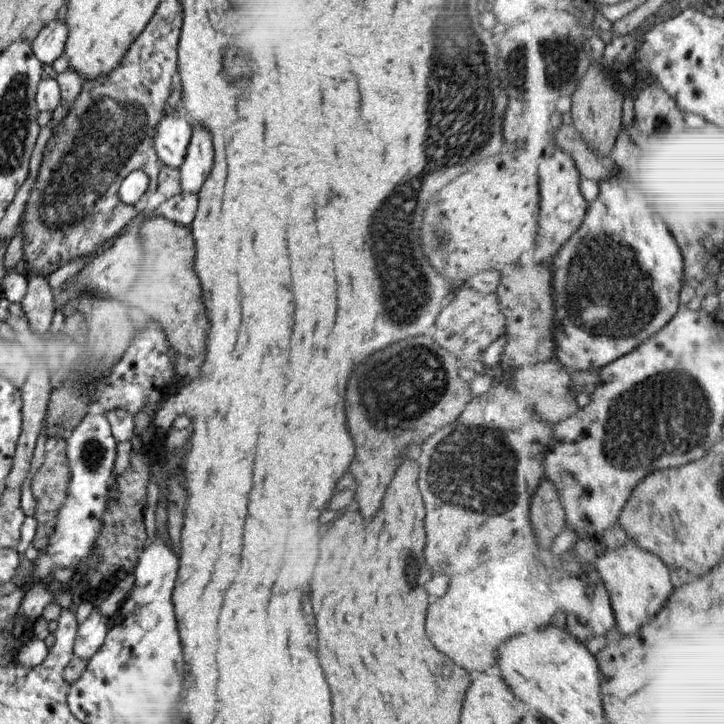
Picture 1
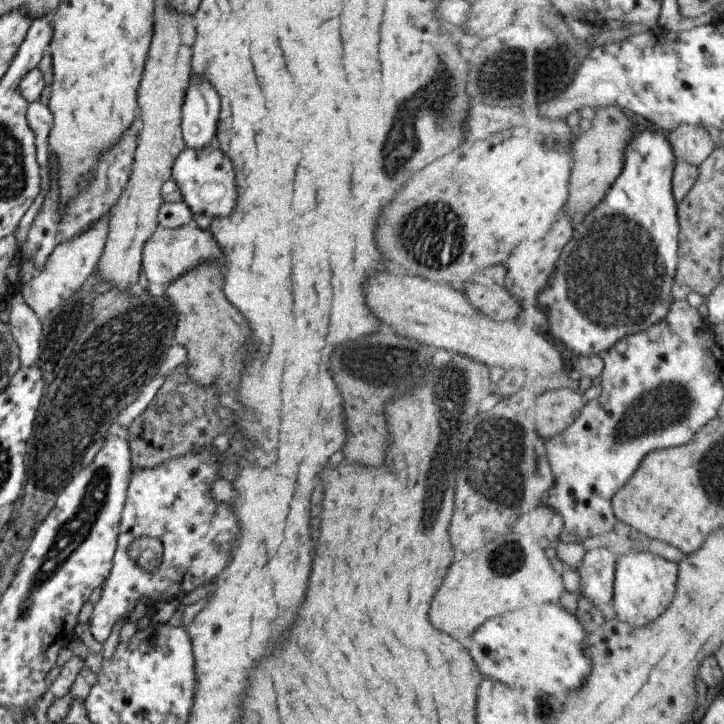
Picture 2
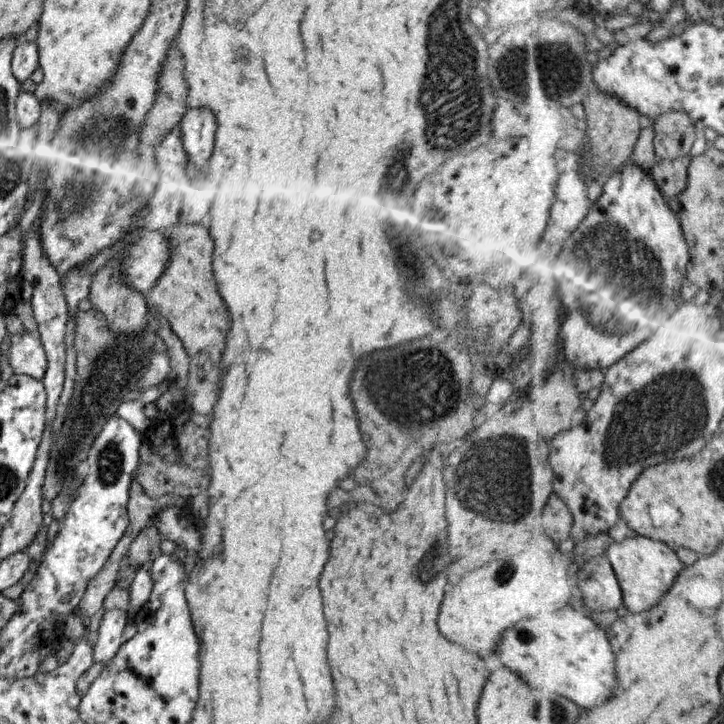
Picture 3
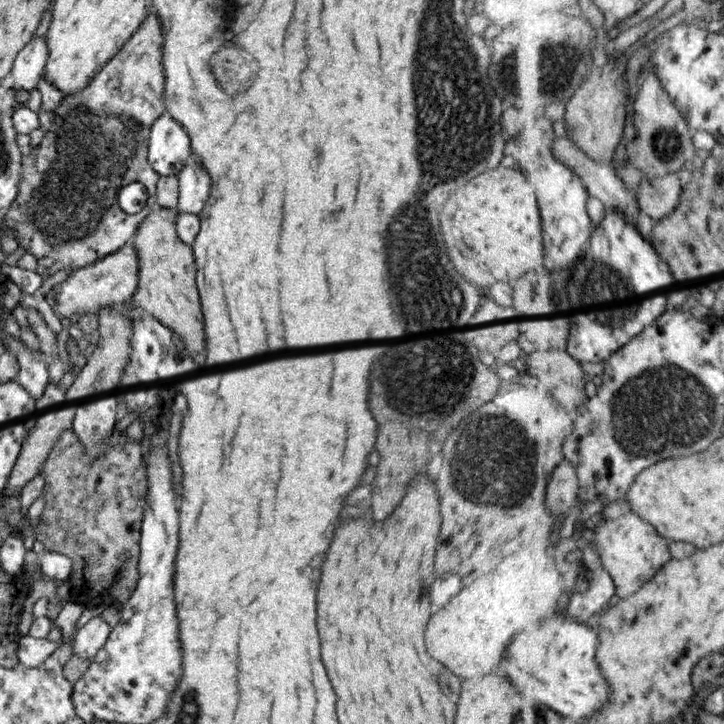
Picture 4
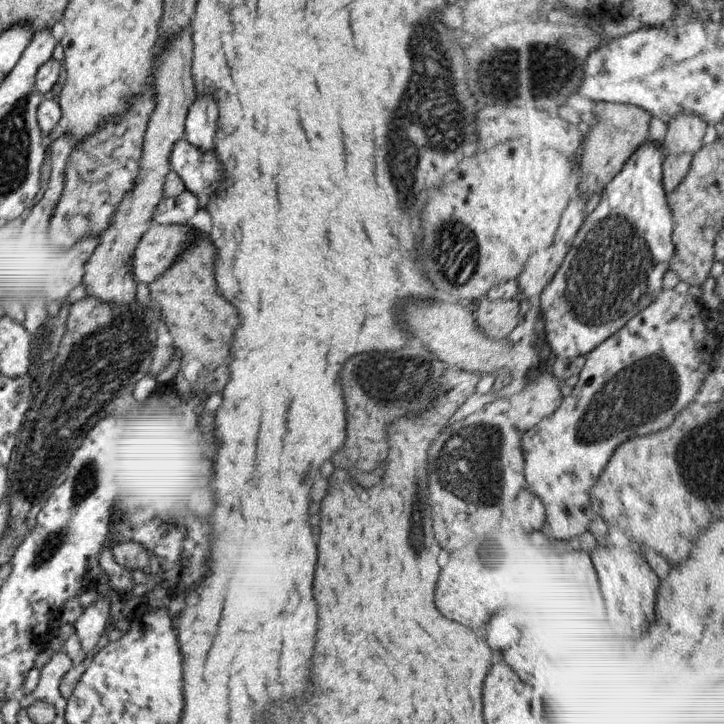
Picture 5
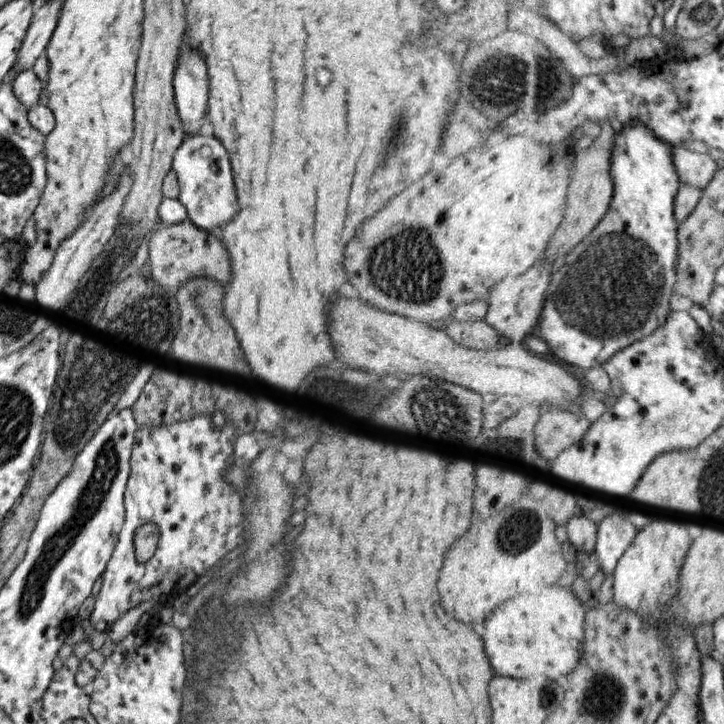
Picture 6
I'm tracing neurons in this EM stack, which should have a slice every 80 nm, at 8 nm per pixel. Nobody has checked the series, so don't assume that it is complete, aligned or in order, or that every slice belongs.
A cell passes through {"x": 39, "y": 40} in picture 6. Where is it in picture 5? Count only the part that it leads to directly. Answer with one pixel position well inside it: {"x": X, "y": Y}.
{"x": 3, "y": 156}

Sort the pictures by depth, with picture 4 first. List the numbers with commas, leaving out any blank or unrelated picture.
4, 1, 3, 5, 2, 6

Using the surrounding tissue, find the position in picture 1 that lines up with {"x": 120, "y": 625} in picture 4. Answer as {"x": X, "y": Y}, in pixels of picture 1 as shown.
{"x": 114, "y": 628}

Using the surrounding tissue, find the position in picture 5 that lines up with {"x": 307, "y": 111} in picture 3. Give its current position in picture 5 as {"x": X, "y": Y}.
{"x": 297, "y": 112}

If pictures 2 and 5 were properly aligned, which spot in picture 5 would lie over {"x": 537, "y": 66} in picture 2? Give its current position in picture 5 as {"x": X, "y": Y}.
{"x": 532, "y": 66}

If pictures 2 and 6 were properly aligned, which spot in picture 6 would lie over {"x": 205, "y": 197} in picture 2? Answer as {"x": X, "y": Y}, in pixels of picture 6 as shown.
{"x": 199, "y": 193}

